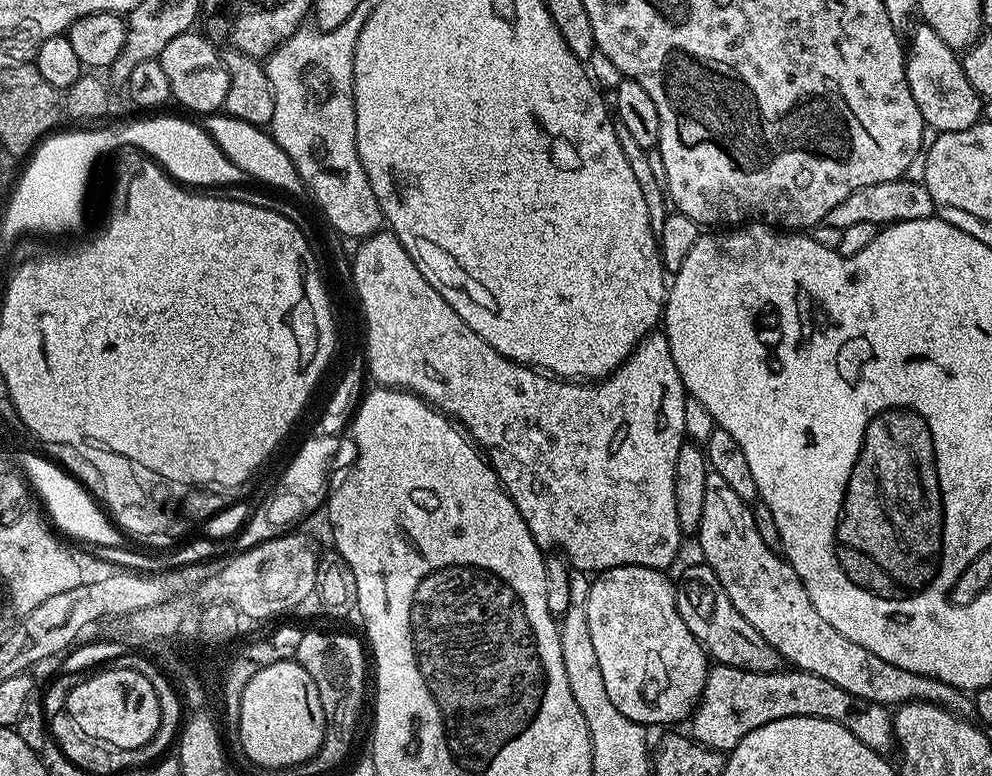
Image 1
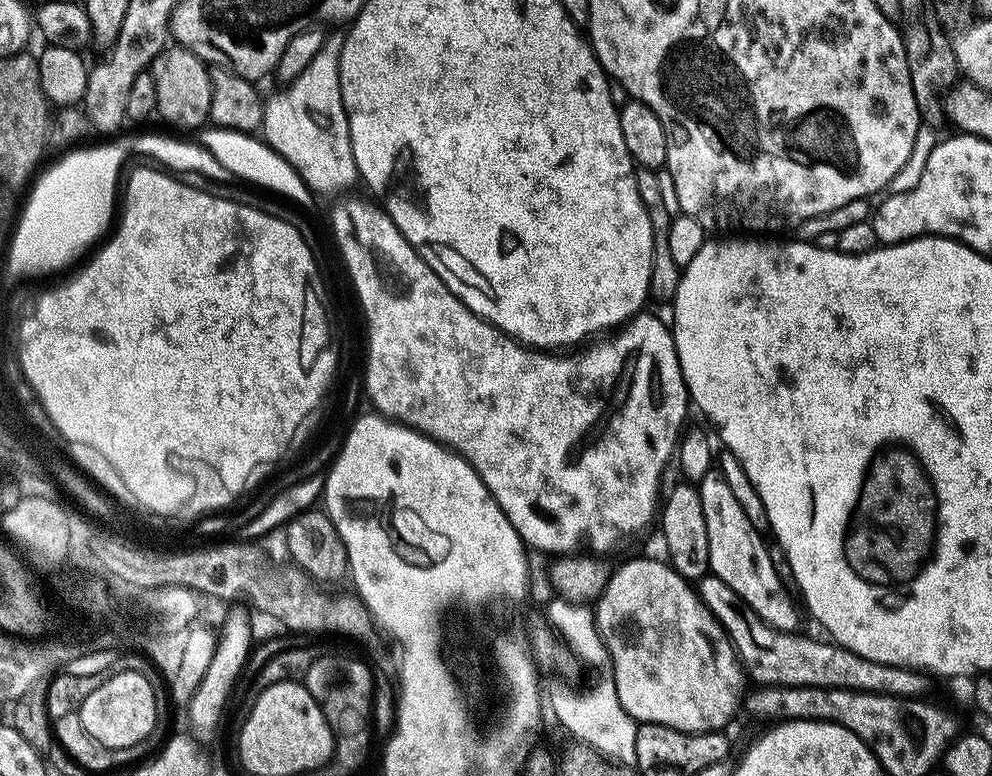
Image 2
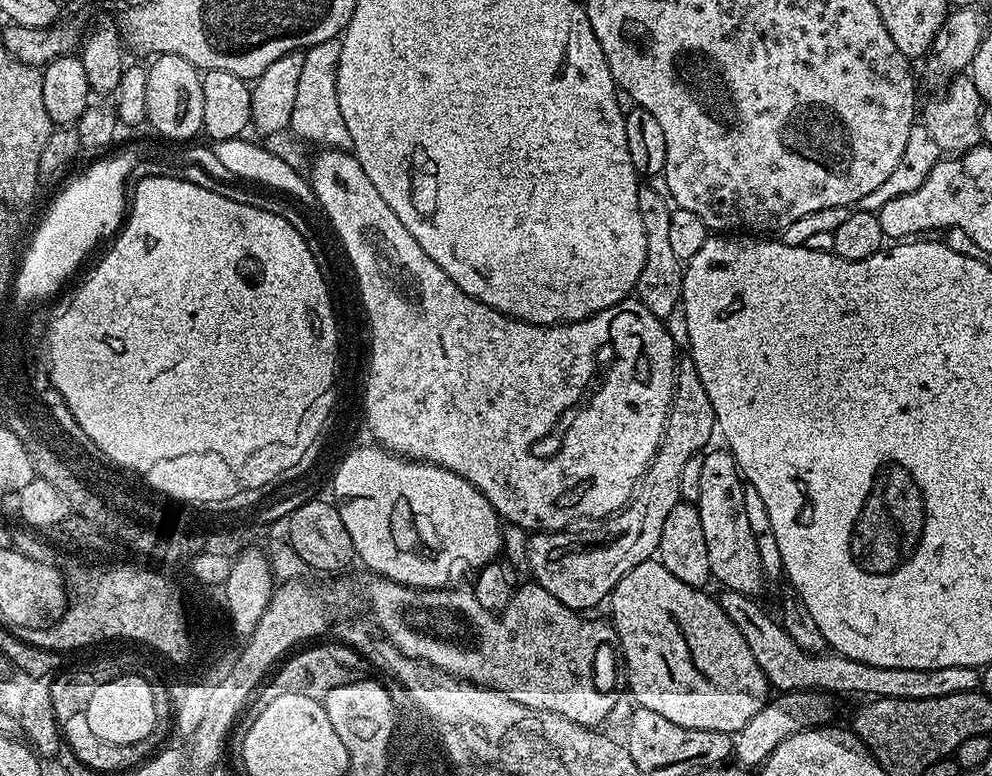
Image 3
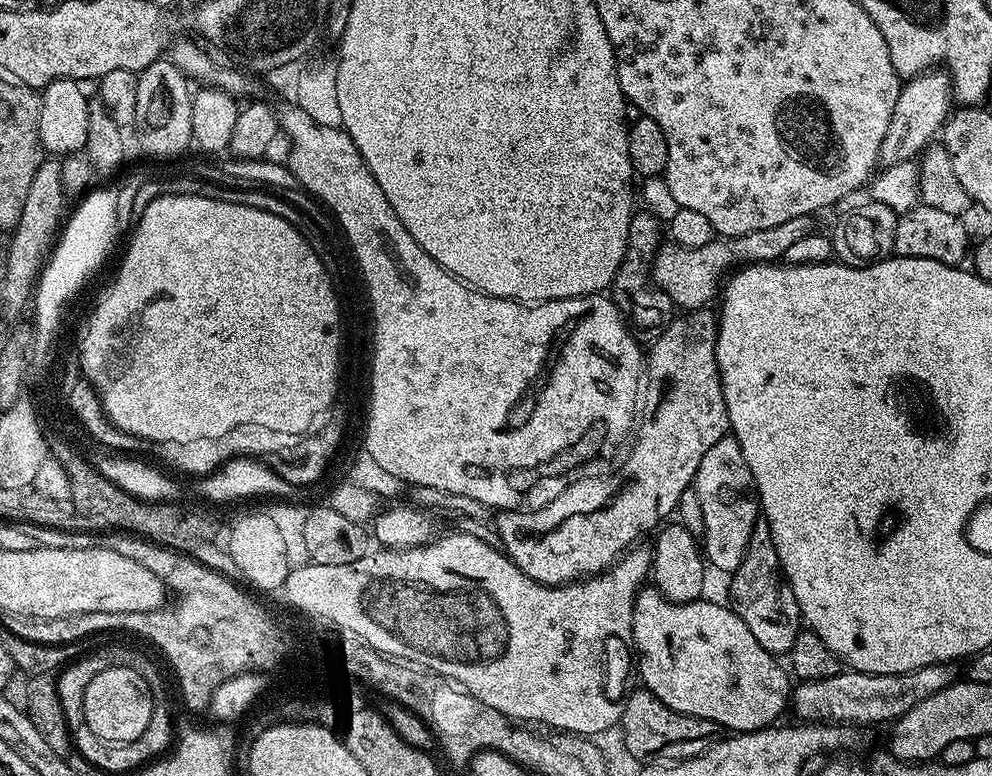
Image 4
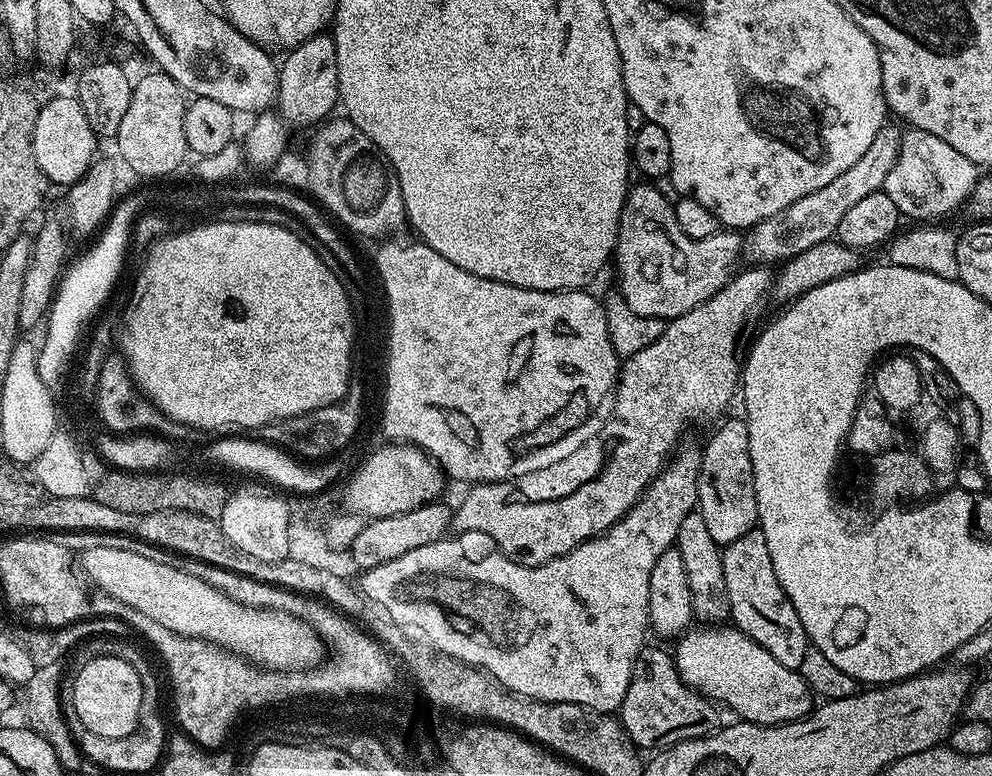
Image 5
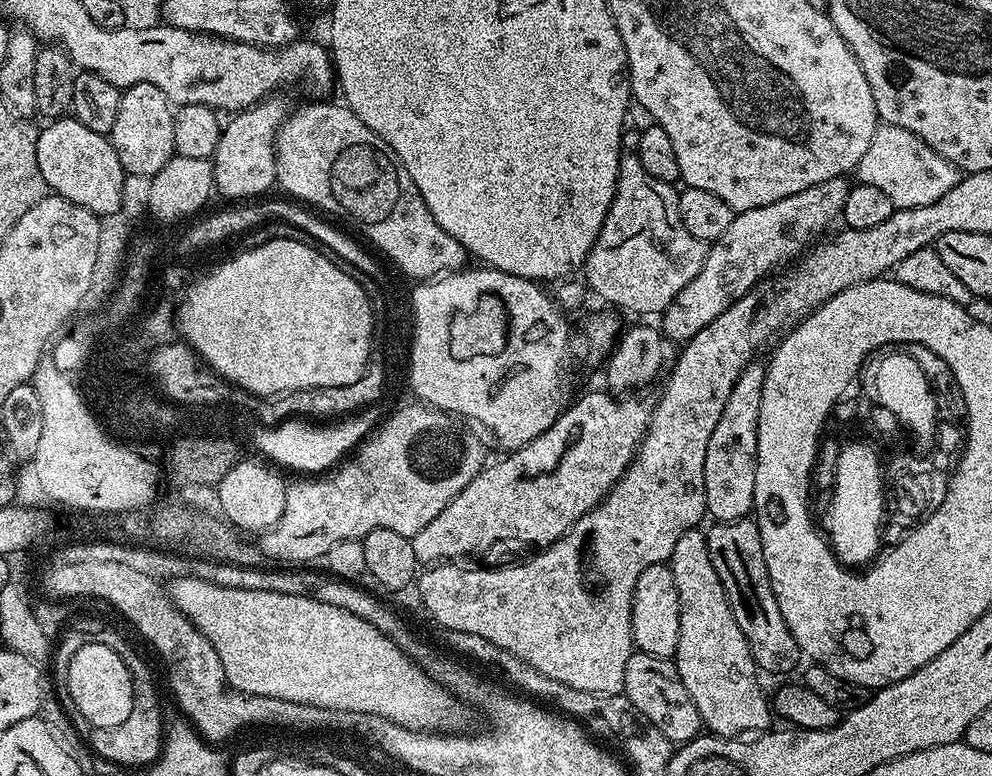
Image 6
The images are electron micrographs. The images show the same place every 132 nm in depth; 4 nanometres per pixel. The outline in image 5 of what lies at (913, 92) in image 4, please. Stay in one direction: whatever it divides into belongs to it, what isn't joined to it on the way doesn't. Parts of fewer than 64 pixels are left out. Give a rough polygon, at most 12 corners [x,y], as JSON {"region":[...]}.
{"region":[[901,129],[870,150],[834,182],[747,233],[742,252],[772,266],[833,239],[861,199],[881,191]]}

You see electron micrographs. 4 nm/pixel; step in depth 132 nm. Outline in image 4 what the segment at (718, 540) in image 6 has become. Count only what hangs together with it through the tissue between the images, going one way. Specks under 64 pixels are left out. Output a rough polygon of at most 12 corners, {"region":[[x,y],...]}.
{"region":[[754,522],[730,607],[768,652],[791,653],[800,607],[770,526]]}

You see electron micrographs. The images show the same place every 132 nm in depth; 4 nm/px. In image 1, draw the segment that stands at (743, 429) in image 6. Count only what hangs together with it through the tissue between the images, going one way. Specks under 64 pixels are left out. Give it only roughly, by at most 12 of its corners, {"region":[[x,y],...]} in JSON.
{"region":[[706,478],[700,552],[793,669],[873,704],[974,700],[890,666],[814,610],[751,507]]}

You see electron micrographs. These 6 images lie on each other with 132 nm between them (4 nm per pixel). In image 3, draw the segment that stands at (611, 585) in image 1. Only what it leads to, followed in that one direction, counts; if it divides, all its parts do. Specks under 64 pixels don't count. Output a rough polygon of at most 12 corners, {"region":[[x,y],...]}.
{"region":[[659,559],[610,597],[639,707],[734,734],[770,685]]}

